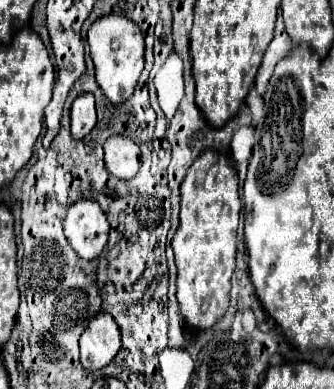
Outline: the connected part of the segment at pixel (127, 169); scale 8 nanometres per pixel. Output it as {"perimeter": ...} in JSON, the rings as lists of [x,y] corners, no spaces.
{"perimeter":[[[110,137],[104,143],[106,171],[116,179],[132,179],[140,169],[140,149],[128,137]]]}

